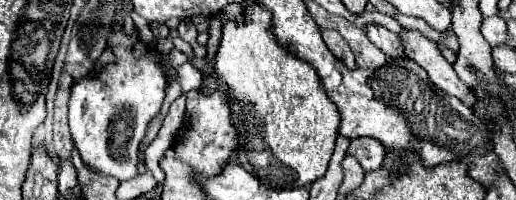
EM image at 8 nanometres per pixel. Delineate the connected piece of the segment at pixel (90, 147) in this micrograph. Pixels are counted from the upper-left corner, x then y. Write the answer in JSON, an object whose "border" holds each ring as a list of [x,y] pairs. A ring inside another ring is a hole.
{"border":[[[112,19],[108,25],[106,47],[114,53],[114,63],[106,63],[100,71],[90,71],[82,79],[74,81],[70,95],[70,133],[82,161],[120,181],[138,175],[138,145],[146,133],[148,121],[160,111],[168,87],[168,77],[158,51],[134,57],[132,49],[138,41],[138,29],[128,35],[124,23],[116,27],[116,21]]]}

